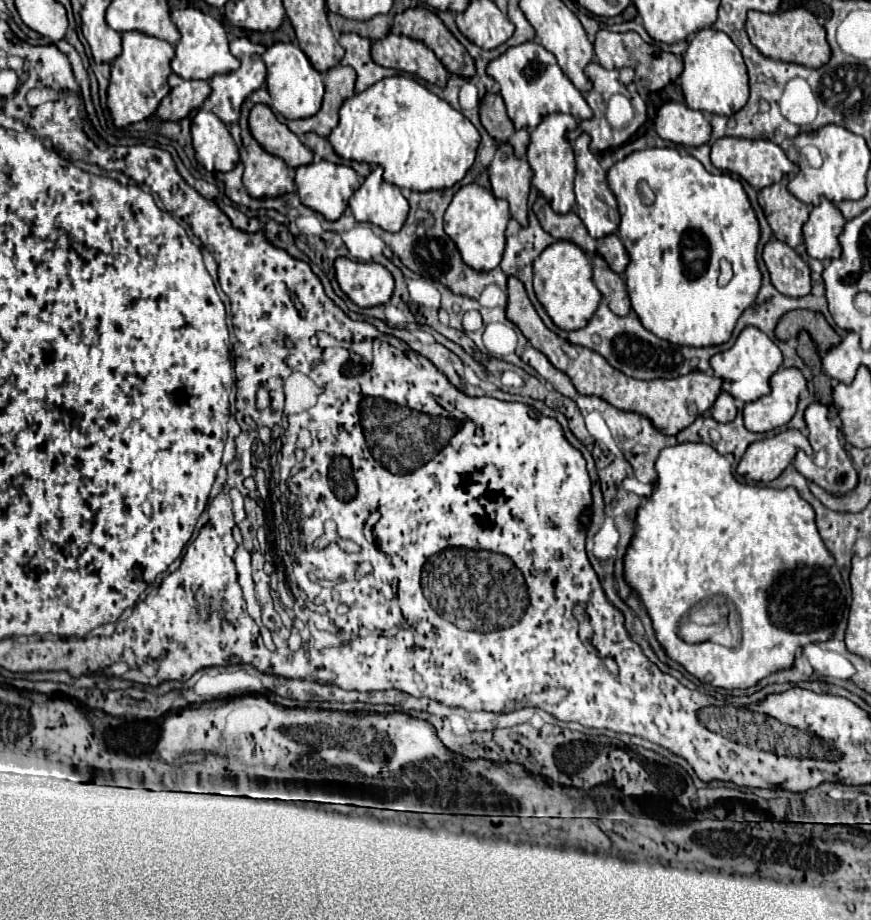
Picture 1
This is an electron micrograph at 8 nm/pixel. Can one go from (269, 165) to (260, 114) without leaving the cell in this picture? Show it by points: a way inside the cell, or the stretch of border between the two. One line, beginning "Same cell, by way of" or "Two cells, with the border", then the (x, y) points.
Two cells, with the border (250, 107), (248, 126), (251, 135), (267, 153), (280, 157), (294, 170)

